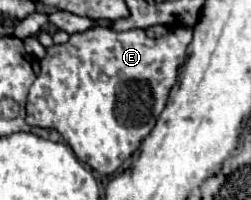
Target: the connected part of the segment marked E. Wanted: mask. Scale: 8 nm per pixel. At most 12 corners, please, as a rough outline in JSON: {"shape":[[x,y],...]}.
{"shape":[[105,26],[49,48],[27,124],[113,174],[193,32]]}

